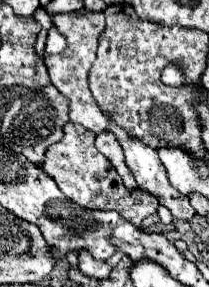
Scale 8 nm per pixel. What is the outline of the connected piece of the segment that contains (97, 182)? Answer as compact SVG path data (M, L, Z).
M67 123L63 127L63 139L47 149L47 157L41 169L45 169L47 175L55 179L63 195L73 203L87 209L115 209L123 219L139 227L145 217L155 215L159 201L143 189L127 191L127 187L123 185L123 179L119 177L119 173L115 173L115 167L111 165L111 161L107 161L107 157L103 157L95 149L93 141L95 141L93 131L77 123Z

